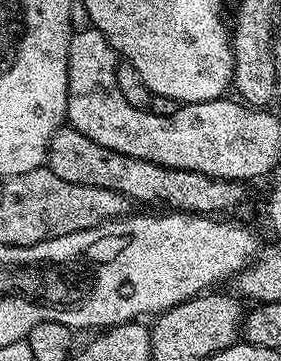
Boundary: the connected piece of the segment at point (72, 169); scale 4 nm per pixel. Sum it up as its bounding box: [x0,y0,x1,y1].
[46,124,248,215]

